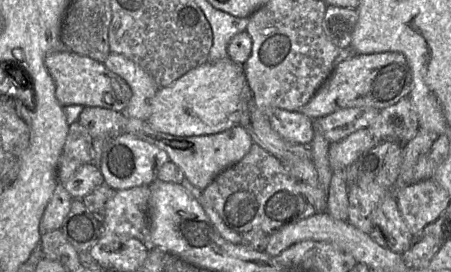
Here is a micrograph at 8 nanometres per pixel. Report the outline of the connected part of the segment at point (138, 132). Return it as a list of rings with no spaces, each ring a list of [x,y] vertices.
[[[126,117],[125,133],[130,133],[164,150],[184,173],[187,180],[204,190],[223,170],[239,162],[253,144],[245,127],[238,125],[226,131],[200,136],[174,136],[154,129],[147,121]]]

